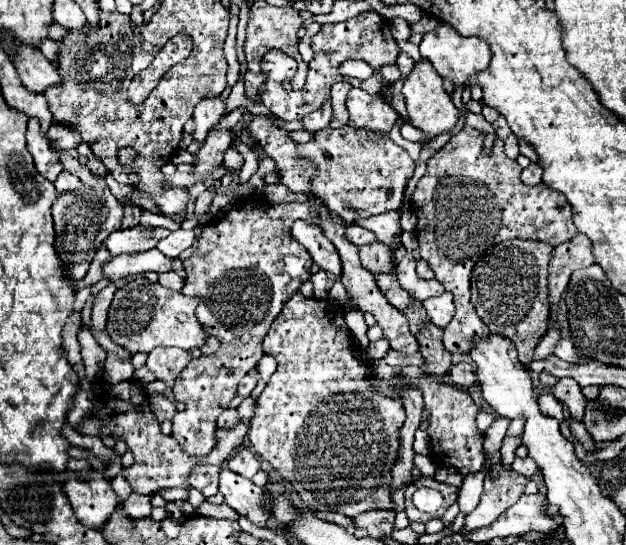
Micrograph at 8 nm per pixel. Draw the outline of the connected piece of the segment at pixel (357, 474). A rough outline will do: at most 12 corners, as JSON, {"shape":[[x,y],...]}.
{"shape":[[298,292],[262,346],[254,452],[308,508],[392,510],[402,400],[340,306]]}

